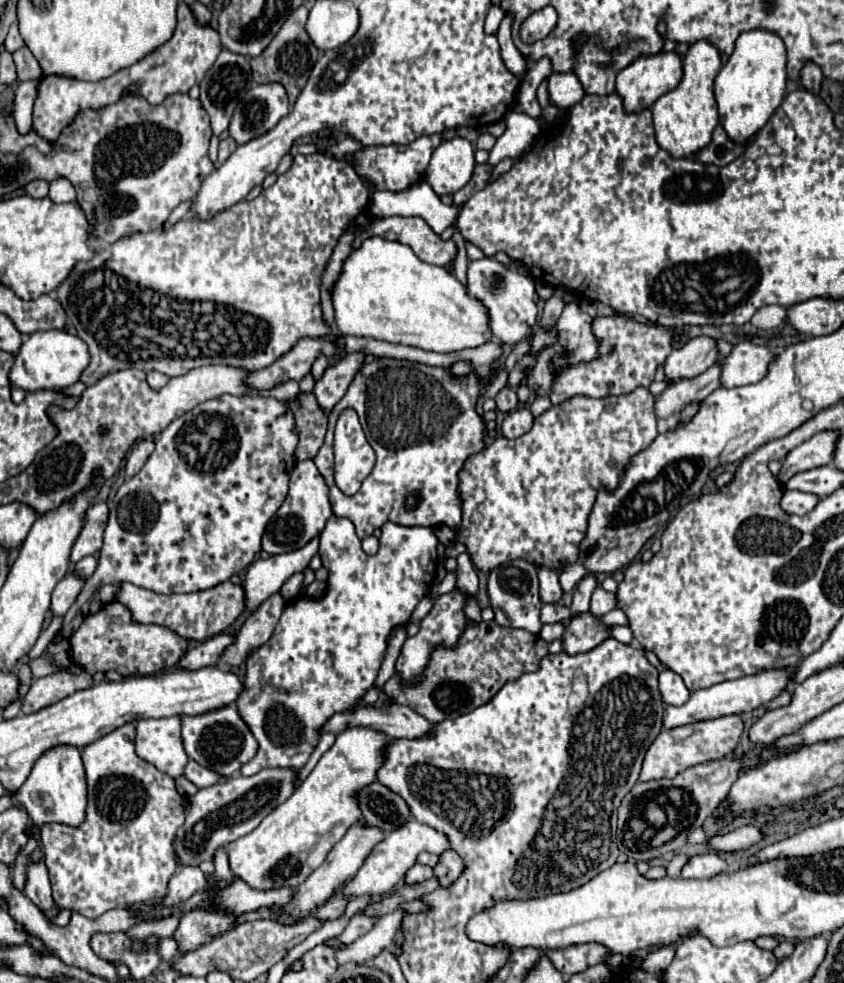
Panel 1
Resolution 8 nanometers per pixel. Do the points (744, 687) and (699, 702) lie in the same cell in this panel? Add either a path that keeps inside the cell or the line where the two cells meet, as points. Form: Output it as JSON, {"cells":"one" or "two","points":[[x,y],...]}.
{"cells":"one","points":[[721,693]]}

